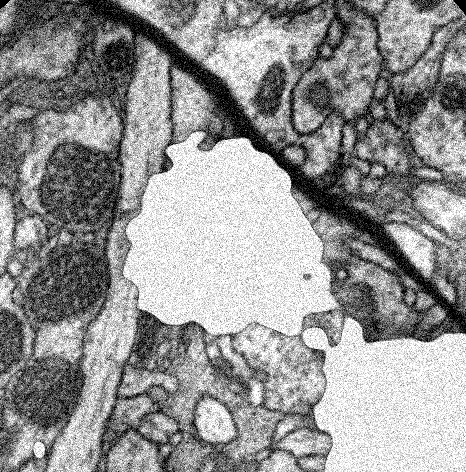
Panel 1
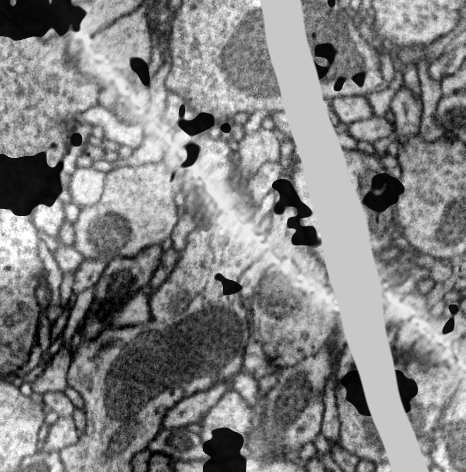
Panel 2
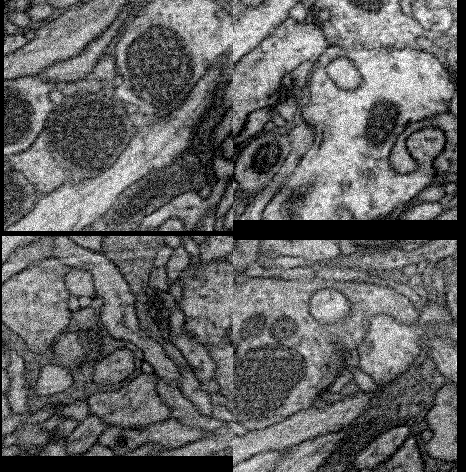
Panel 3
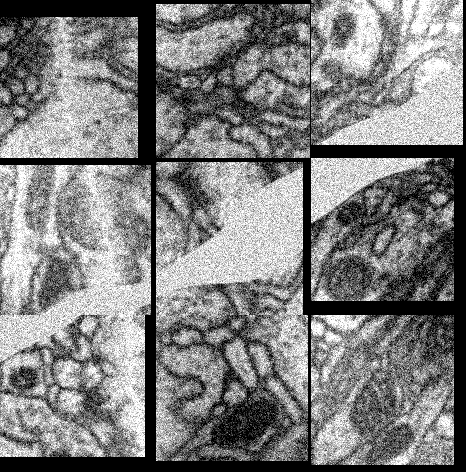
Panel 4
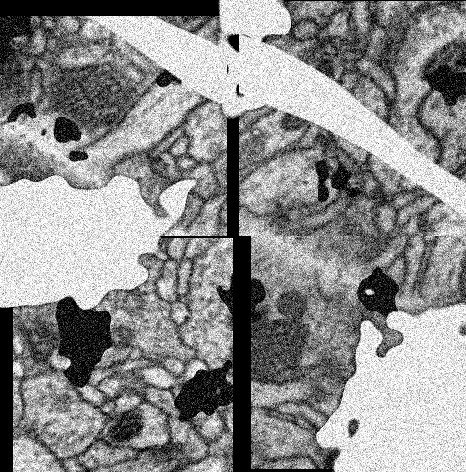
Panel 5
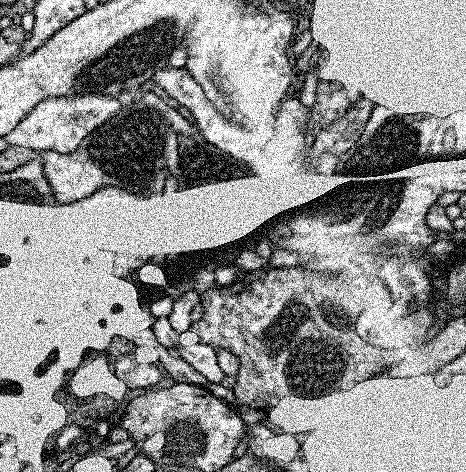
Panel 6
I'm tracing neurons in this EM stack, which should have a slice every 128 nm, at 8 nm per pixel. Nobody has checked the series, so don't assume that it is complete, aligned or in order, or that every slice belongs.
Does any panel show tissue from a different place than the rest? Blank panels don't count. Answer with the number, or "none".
2

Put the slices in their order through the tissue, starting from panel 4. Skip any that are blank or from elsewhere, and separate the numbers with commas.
4, 5, 1, 3, 6

